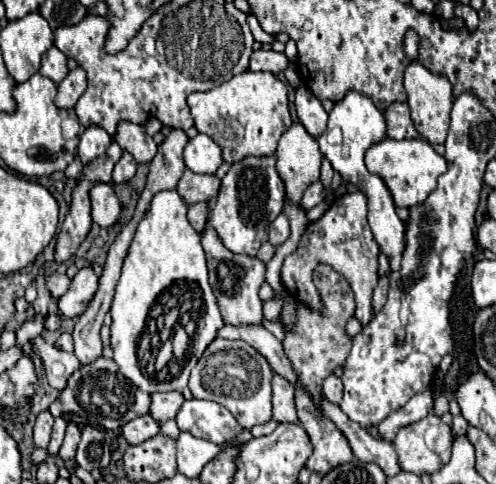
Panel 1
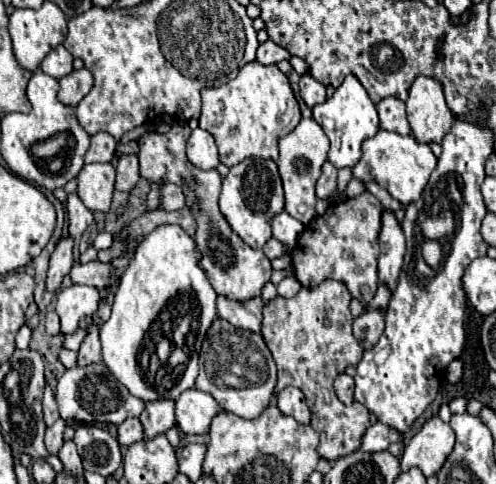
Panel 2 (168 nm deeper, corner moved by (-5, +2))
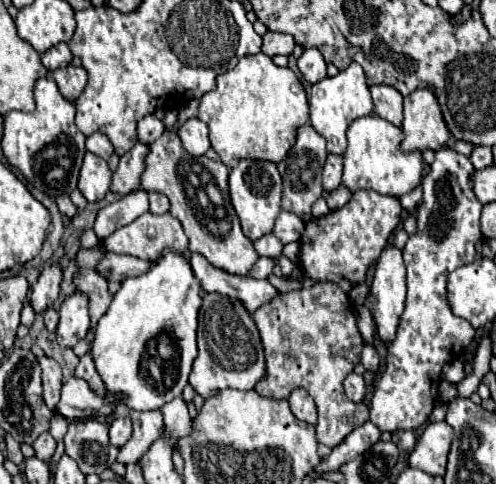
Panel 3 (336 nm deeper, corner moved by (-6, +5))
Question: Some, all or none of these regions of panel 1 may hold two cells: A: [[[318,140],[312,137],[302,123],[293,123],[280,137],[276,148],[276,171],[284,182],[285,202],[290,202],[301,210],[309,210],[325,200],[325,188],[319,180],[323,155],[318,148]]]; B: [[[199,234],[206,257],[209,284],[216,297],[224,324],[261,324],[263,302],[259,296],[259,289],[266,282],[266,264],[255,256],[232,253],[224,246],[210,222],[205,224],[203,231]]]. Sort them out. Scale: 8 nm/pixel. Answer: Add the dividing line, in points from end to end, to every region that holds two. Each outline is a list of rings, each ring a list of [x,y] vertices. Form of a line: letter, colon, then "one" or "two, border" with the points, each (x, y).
A: two, border (318, 180), (312, 182), (305, 189), (300, 200), (301, 207)
B: one

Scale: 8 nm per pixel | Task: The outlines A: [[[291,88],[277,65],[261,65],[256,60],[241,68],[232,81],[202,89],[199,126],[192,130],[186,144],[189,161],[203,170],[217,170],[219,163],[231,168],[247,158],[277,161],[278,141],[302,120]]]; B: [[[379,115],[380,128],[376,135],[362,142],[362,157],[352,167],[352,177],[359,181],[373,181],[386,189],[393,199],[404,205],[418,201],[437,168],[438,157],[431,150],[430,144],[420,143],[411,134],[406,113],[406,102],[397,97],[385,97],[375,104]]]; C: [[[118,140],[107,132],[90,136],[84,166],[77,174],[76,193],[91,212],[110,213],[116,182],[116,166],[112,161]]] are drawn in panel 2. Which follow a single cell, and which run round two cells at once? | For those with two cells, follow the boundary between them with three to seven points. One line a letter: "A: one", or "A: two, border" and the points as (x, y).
A: two, border (198, 127), (204, 128), (214, 139), (218, 150), (218, 159), (221, 162)
B: two, border (380, 128), (403, 135), (410, 134)
C: two, border (113, 163), (90, 162), (84, 164)

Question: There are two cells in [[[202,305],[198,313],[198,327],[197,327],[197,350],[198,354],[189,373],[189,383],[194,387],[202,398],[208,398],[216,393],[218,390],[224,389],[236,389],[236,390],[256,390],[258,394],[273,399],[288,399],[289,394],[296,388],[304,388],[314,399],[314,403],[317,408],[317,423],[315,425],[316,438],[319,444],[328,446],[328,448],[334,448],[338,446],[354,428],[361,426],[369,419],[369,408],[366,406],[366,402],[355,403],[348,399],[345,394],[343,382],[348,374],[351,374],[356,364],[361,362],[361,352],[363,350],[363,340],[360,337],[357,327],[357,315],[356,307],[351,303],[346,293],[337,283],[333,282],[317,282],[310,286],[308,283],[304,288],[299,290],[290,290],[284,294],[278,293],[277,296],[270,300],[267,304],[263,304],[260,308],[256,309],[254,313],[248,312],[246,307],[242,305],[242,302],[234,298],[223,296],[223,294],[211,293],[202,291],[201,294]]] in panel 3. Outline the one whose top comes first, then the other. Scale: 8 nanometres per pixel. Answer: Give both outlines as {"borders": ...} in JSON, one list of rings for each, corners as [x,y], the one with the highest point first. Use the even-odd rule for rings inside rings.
{"borders":[[[[317,282],[317,284],[312,284],[310,286],[308,283],[304,286],[304,288],[300,288],[299,290],[290,290],[284,294],[278,293],[277,296],[270,300],[267,304],[263,304],[260,308],[256,309],[254,313],[251,313],[251,316],[254,320],[254,323],[258,327],[258,333],[261,338],[264,355],[265,355],[265,376],[261,381],[257,383],[257,386],[253,390],[256,390],[258,394],[262,396],[273,398],[273,399],[288,399],[289,394],[292,393],[296,388],[304,388],[312,396],[314,399],[314,403],[317,408],[317,423],[315,425],[316,438],[319,444],[328,446],[328,448],[334,448],[334,446],[338,446],[354,428],[361,426],[364,422],[369,419],[369,408],[366,406],[366,402],[363,403],[355,403],[352,400],[348,399],[345,394],[345,390],[343,387],[343,382],[348,374],[351,374],[354,370],[356,364],[361,362],[361,352],[363,350],[363,340],[360,337],[359,330],[357,327],[357,315],[356,315],[356,307],[351,303],[348,297],[348,293],[346,293],[337,283],[333,282]]],[[[202,291],[198,313],[198,354],[189,373],[189,383],[202,398],[218,390],[252,390],[265,376],[265,355],[251,312],[242,302],[223,294]]]]}

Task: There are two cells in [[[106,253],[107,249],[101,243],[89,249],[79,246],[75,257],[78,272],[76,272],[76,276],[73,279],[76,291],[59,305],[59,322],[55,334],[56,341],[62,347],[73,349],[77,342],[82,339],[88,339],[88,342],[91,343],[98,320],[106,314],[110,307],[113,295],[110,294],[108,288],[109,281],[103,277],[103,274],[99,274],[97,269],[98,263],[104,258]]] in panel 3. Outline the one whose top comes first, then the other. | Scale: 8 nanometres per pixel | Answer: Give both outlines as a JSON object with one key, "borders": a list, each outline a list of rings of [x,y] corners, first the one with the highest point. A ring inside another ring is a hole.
{"borders":[[[[98,243],[98,246],[89,249],[79,246],[75,257],[78,272],[74,276],[73,283],[77,292],[82,292],[82,294],[88,297],[91,326],[85,339],[88,339],[89,343],[94,338],[98,320],[106,314],[113,299],[113,295],[110,294],[108,288],[108,279],[103,277],[103,274],[99,274],[97,269],[98,263],[104,258],[106,253],[106,247]]],[[[75,291],[59,305],[59,322],[55,332],[60,346],[73,349],[79,340],[85,339],[91,326],[88,297]]]]}

